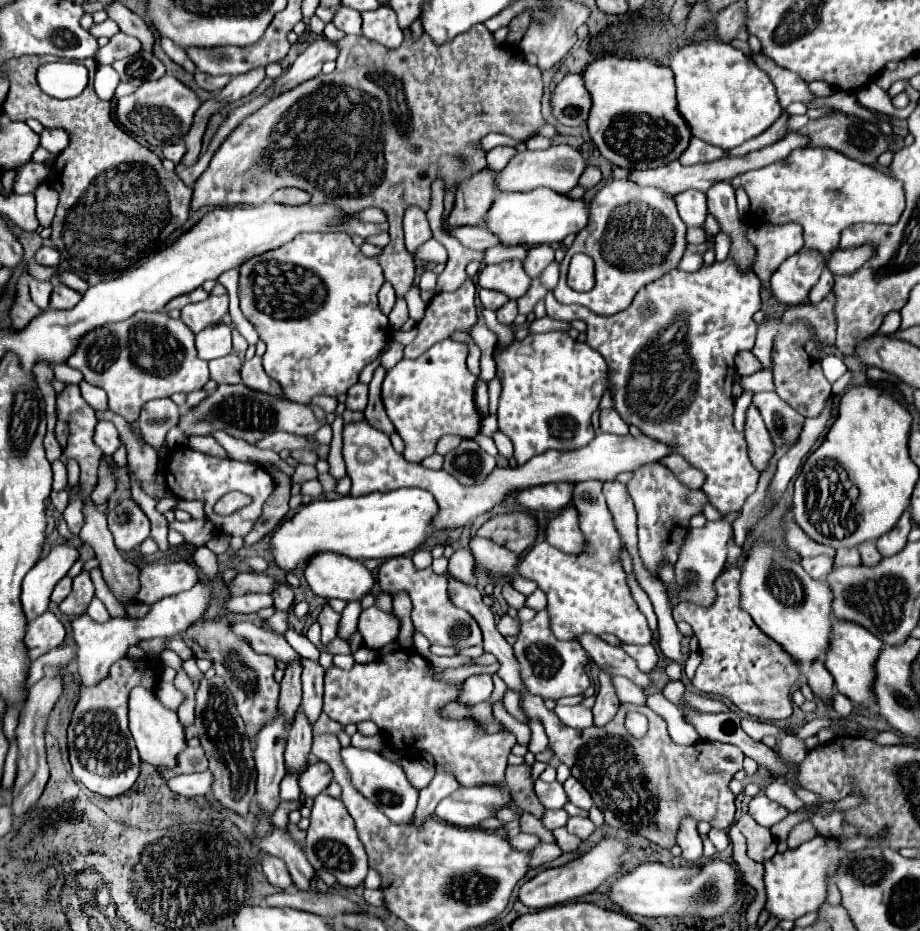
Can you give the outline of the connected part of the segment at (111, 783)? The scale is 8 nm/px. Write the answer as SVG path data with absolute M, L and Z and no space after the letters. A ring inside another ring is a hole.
M124 657L112 665L110 675L104 681L100 681L94 687L80 687L80 701L74 709L72 723L68 727L68 751L70 751L70 765L72 765L74 779L78 783L82 783L86 789L90 789L98 795L116 797L134 785L138 771L140 771L140 759L136 759L136 745L134 745L130 729L128 729L128 693L132 687L138 687L138 685L142 685L146 689L156 689L158 681L160 681L158 677L160 677L160 667L156 663L152 663L148 659L132 661L132 659ZM92 727L104 727L104 739L102 739L104 745L94 743Z

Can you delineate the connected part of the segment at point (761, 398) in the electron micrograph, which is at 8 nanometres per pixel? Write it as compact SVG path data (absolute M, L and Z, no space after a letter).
M774 391L754 393L752 405L760 411L776 447L798 441L804 417L788 407Z

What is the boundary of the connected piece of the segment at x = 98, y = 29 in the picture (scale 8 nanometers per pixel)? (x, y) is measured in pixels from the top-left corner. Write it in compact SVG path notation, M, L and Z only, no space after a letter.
M110 18L101 24L94 24L90 27L90 35L94 35L96 39L98 37L112 37L112 35L116 35L119 31L118 25Z

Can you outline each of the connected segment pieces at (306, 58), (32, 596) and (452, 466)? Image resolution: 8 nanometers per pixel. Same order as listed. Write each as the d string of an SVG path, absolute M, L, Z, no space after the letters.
M316 39L306 47L304 53L298 55L296 63L286 73L282 73L278 79L272 81L272 85L264 91L264 95L268 95L268 99L278 97L280 93L316 77L322 71L322 65L326 61L334 61L336 55L338 49L328 39Z
M56 545L52 551L42 557L24 577L22 583L22 609L26 619L32 621L46 613L54 585L68 573L76 563L78 551L70 545Z
M464 439L452 453L444 455L444 471L456 477L462 485L476 485L492 473L496 461L472 439Z

